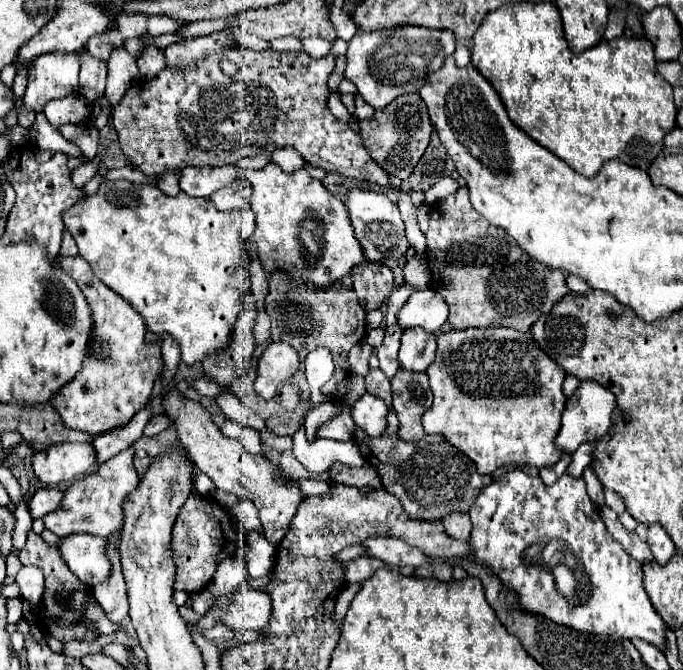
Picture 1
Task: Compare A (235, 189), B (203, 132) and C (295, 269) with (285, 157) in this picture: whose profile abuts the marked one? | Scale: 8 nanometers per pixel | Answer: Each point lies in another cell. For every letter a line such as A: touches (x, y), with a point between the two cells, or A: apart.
A: apart
B: touches (292, 147)
C: touches (284, 170)

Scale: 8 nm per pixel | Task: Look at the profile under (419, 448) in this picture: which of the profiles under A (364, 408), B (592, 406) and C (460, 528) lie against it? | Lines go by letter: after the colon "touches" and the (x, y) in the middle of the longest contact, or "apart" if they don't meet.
A: touches (387, 416)
B: apart
C: touches (453, 512)

